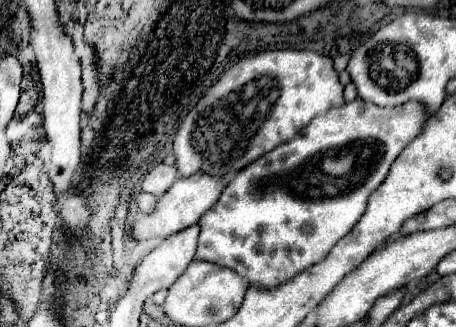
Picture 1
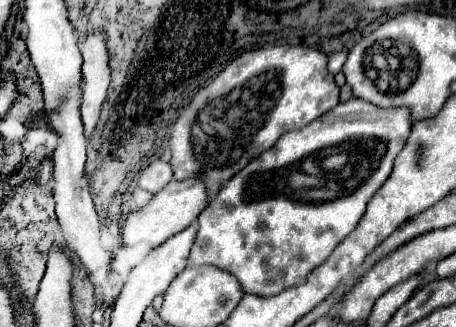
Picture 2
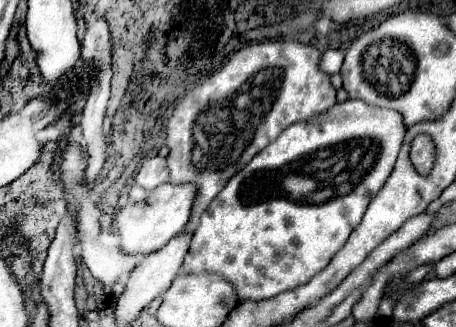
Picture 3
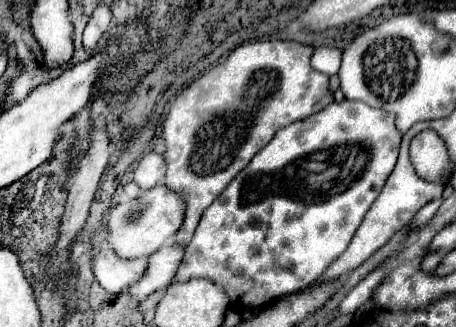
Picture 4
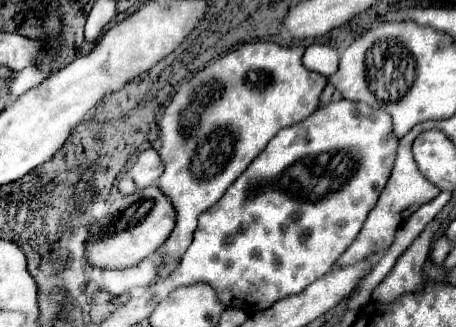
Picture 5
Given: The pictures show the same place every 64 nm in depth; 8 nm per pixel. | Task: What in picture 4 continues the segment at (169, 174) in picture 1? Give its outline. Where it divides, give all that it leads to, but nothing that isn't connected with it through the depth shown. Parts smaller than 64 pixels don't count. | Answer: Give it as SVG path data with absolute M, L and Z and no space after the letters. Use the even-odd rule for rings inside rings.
M148 152L138 162L132 178L142 190L148 190L148 188L154 188L156 184L160 184L164 180L164 172L166 172L164 158L156 152Z

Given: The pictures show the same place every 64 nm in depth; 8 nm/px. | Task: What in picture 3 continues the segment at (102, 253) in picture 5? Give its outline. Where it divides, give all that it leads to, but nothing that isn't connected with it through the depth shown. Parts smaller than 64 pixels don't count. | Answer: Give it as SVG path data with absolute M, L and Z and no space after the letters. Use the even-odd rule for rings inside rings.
M160 184L152 192L148 192L148 198L138 204L126 204L114 214L114 224L118 228L120 236L120 248L130 254L150 254L160 250L164 244L168 244L170 238L180 234L184 230L184 224L188 222L190 208L192 208L192 196L196 196L196 190L192 184Z

